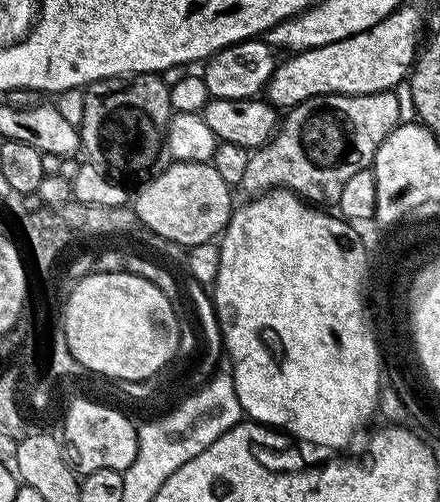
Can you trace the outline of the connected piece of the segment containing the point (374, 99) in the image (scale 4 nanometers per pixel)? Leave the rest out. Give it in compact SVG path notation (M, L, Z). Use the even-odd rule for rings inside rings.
M384 90L374 94L324 94L288 107L277 131L269 141L252 151L240 184L246 195L267 194L270 190L291 190L310 204L337 204L347 180L361 169L370 169L373 157L387 135L402 121L403 111L396 93Z

